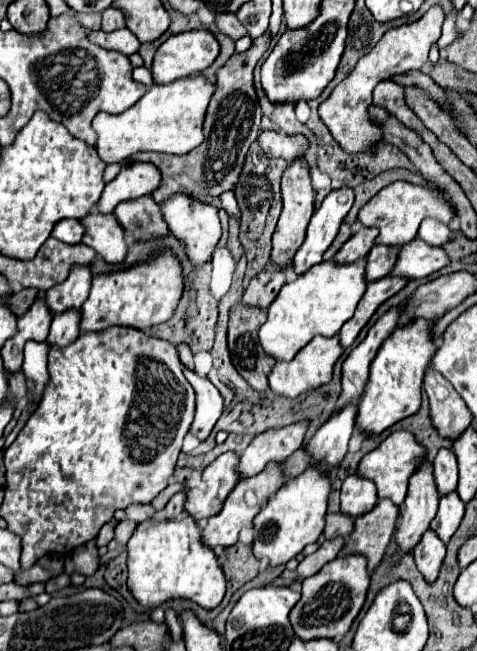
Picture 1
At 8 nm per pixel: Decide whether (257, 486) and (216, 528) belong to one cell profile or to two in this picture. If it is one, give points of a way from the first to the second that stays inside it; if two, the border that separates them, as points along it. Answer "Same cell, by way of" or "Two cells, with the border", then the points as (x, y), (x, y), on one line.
Same cell, by way of (245, 487)

